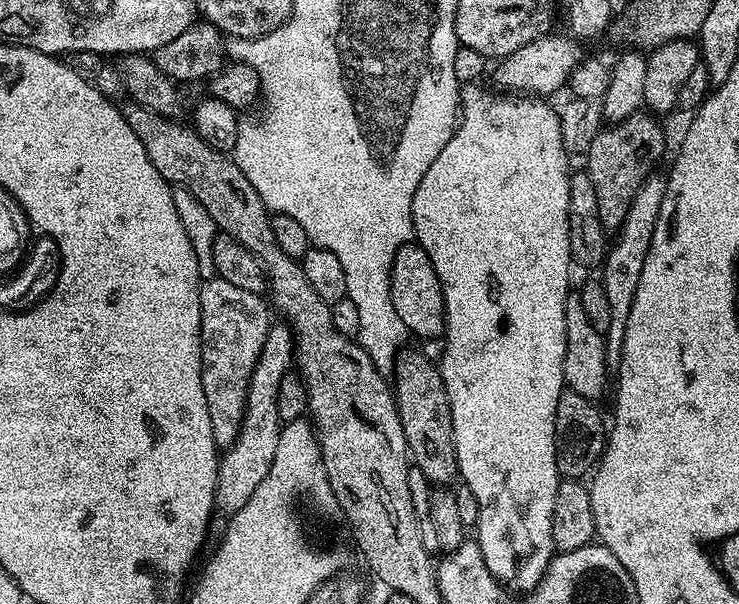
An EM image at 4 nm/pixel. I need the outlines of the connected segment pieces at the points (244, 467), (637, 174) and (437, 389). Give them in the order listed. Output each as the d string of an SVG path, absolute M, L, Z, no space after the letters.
M273 323L260 360L256 363L254 374L248 383L248 397L244 403L244 420L240 424L240 433L230 447L223 449L218 466L216 483L216 508L235 510L250 502L250 494L258 490L258 482L266 478L270 462L274 462L274 450L278 450L278 438L282 421L278 414L278 390L282 378L294 368L294 337L287 323Z
M641 110L630 114L630 118L622 122L601 127L594 142L590 142L586 153L588 159L586 171L590 182L594 182L594 195L598 197L598 218L602 218L602 226L606 230L619 230L624 225L624 219L630 210L630 204L634 202L634 196L638 194L646 178L653 175L655 168L652 167L664 156L664 132L656 120L659 119L655 115Z
M401 351L394 361L396 409L406 434L411 463L426 474L429 485L448 486L457 479L460 467L454 450L452 411L440 369L428 356L420 352Z

